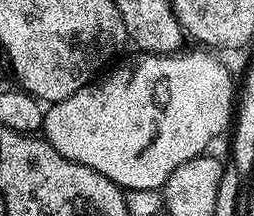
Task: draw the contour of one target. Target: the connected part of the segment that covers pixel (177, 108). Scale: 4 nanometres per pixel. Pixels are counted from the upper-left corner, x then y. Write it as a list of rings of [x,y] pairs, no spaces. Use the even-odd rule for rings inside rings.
[[[203,47],[191,48],[195,49],[177,53],[136,52],[136,57],[121,62],[108,77],[100,76],[94,83],[81,87],[81,91],[69,95],[69,99],[54,102],[44,112],[42,136],[65,159],[93,167],[93,171],[105,175],[124,191],[162,190],[169,175],[181,163],[206,154],[211,141],[227,133],[233,121],[236,79],[231,78],[230,71],[215,58],[218,56],[214,52]]]

